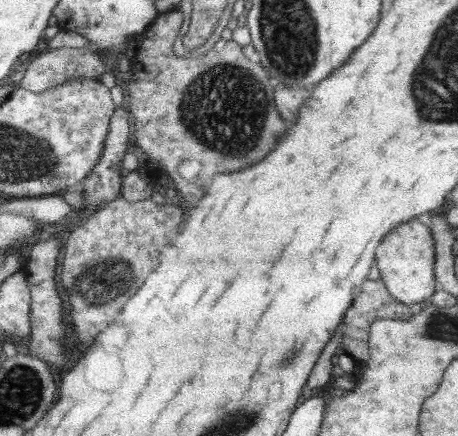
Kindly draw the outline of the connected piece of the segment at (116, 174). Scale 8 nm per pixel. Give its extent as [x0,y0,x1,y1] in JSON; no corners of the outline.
[81,106,130,210]

